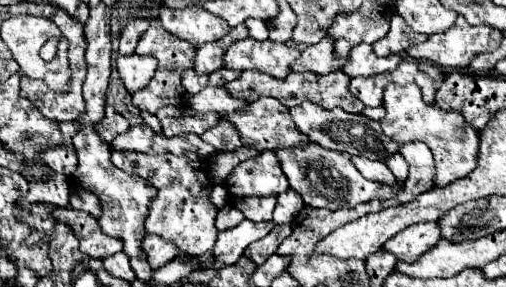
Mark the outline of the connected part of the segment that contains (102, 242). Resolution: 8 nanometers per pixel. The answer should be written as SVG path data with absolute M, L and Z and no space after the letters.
M68 206L68 208L54 208L52 216L54 220L68 224L76 232L76 238L80 240L80 250L86 256L106 258L122 250L122 240L106 236L100 230L98 220L92 218L88 212L82 212L82 210L78 212Z

